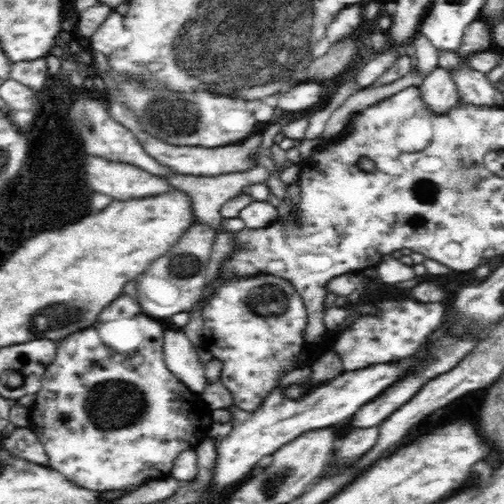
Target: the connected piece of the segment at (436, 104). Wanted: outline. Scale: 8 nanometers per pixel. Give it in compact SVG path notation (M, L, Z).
M442 67L434 69L418 86L422 102L436 115L445 115L459 104L458 87L454 83L452 71Z

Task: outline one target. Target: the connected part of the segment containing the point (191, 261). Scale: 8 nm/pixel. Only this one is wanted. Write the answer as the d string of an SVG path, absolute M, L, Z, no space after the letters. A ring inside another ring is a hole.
M197 220L186 229L180 240L172 244L165 254L155 257L146 272L138 274L135 280L137 302L142 312L153 319L162 321L178 312L189 312L202 295L206 284L206 267L218 233L209 224Z

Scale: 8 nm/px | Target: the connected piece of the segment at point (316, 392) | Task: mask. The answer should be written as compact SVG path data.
M427 343L418 353L404 359L373 364L368 368L354 371L344 371L330 382L313 386L297 399L290 399L282 393L282 389L278 386L268 393L268 396L256 410L242 410L236 405L227 408L231 412L232 430L225 438L215 440L217 459L213 468L210 490L205 494L205 500L208 500L211 494L216 494L222 488L234 485L257 471L256 462L268 454L274 454L279 448L292 442L301 434L334 426L344 418L350 419L362 404L380 396L402 374L423 365L427 361L426 351Z

